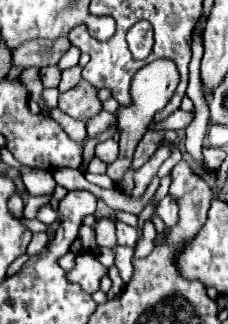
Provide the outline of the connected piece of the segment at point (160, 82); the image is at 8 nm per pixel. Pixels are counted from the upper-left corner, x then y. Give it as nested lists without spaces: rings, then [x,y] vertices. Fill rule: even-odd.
[[[158,59],[158,61],[152,61],[148,63],[144,69],[140,69],[134,79],[132,79],[132,87],[130,87],[130,95],[132,95],[132,105],[130,107],[124,107],[120,105],[118,109],[118,127],[122,131],[120,135],[120,155],[114,163],[108,165],[108,177],[116,183],[120,183],[124,187],[124,193],[132,191],[132,175],[134,171],[130,171],[130,165],[132,165],[132,155],[134,155],[134,149],[138,145],[138,141],[142,139],[142,135],[146,133],[146,127],[148,123],[152,121],[152,117],[163,109],[174,89],[178,87],[178,81],[180,81],[180,73],[176,69],[176,63],[172,63],[170,59]]]

